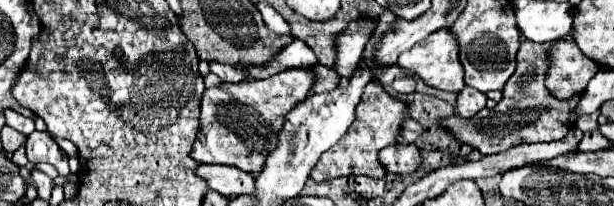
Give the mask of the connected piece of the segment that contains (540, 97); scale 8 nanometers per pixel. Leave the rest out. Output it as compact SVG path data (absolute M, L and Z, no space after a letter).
M523 35L519 39L521 39L521 47L517 53L517 69L509 77L507 85L503 87L503 99L493 109L485 109L477 117L463 119L463 117L455 115L455 117L443 121L443 125L449 127L451 133L459 141L473 145L483 155L507 151L521 143L533 141L533 137L535 137L535 143L559 141L569 133L571 127L575 127L575 123L579 119L579 115L575 113L575 107L581 99L579 93L571 99L557 99L545 87L545 77L551 67L549 51L555 41L533 43L533 41L527 41Z

